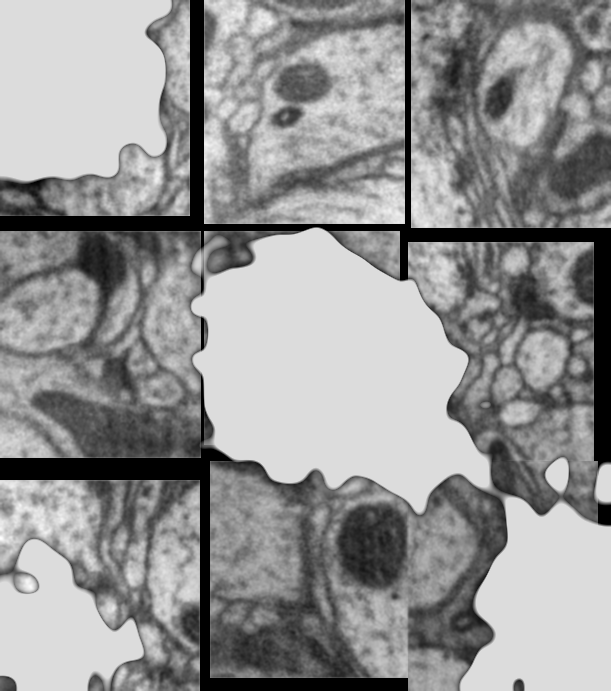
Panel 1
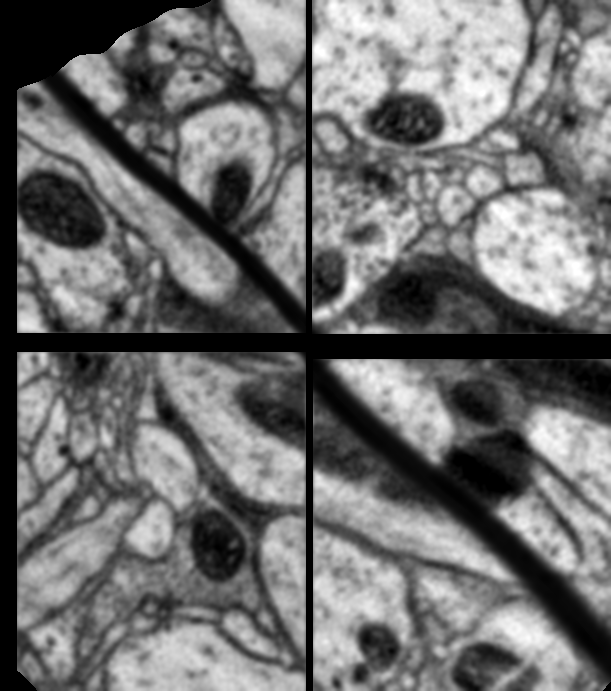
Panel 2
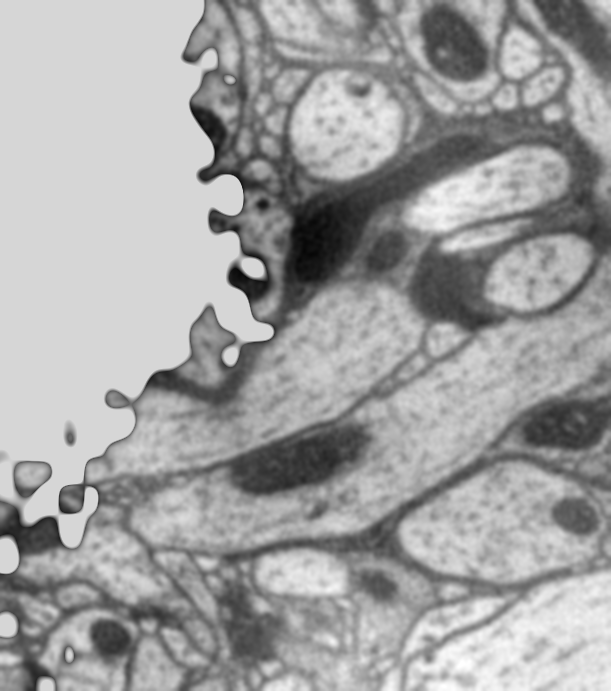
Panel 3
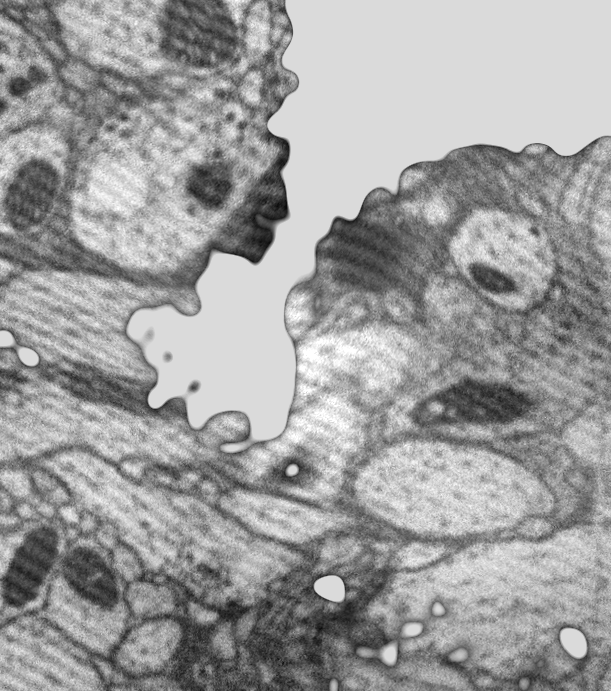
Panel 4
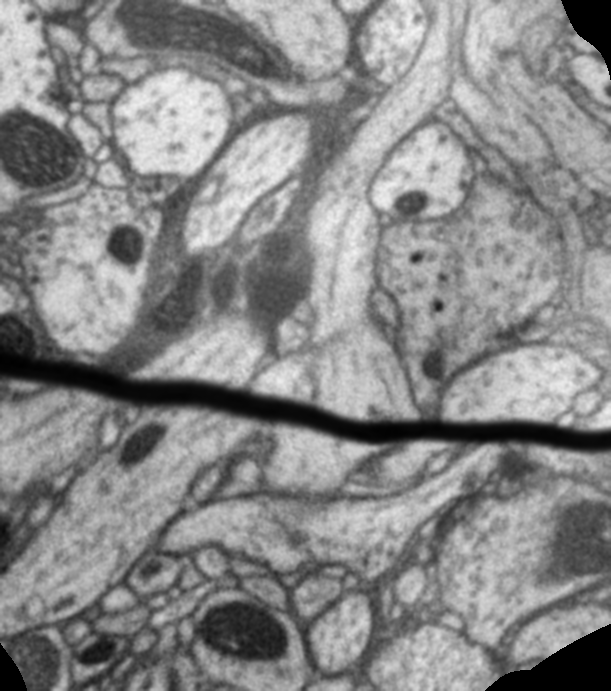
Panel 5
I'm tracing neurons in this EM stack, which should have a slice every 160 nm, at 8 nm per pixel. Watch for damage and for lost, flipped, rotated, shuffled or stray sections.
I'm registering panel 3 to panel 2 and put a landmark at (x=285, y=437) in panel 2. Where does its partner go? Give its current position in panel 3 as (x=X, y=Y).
(x=331, y=478)

